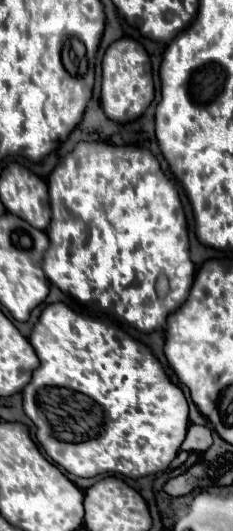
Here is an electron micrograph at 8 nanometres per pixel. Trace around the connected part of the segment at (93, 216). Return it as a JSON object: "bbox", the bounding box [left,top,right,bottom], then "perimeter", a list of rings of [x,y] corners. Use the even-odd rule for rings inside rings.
{"bbox":[42,141,194,333],"perimeter":[[[80,141],[50,173],[48,177],[48,197],[50,197],[50,211],[52,211],[52,221],[48,227],[48,239],[50,239],[50,247],[42,259],[42,269],[46,273],[46,277],[64,293],[70,293],[72,297],[76,297],[82,303],[98,303],[104,311],[114,313],[116,319],[136,327],[138,331],[150,333],[156,329],[162,329],[166,325],[166,317],[168,313],[176,311],[188,297],[192,279],[194,279],[194,263],[190,261],[190,245],[188,245],[188,229],[186,229],[186,217],[184,217],[184,209],[180,203],[180,197],[176,193],[176,189],[172,187],[172,183],[164,177],[164,173],[160,171],[158,161],[150,155],[150,151],[132,147],[132,145],[124,145],[124,147],[116,147],[116,145],[108,145],[108,143],[86,143]],[[102,215],[106,219],[106,229],[98,229],[98,223],[102,221]],[[94,229],[98,229],[98,237],[94,237]]]}

